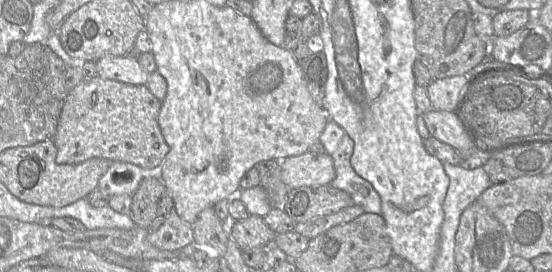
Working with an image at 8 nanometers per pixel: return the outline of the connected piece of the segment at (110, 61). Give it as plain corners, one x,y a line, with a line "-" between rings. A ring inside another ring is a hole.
125,55
105,56
95,62
97,77
134,85
146,85
148,82
150,73
144,70
136,59

